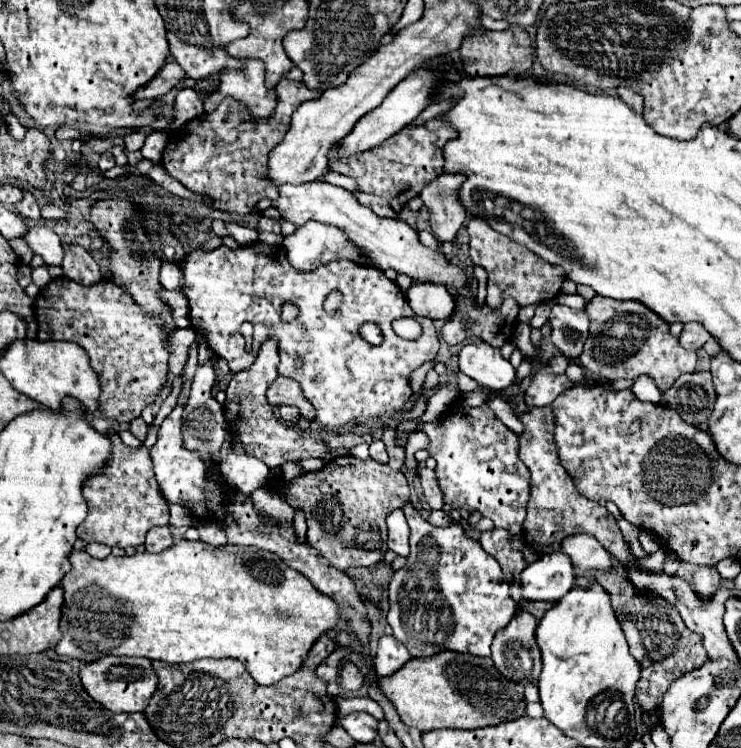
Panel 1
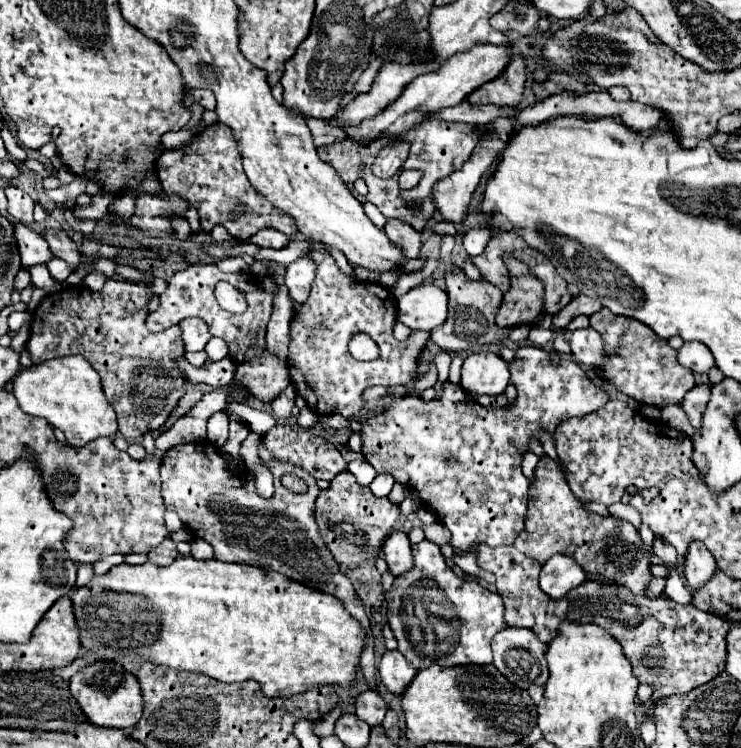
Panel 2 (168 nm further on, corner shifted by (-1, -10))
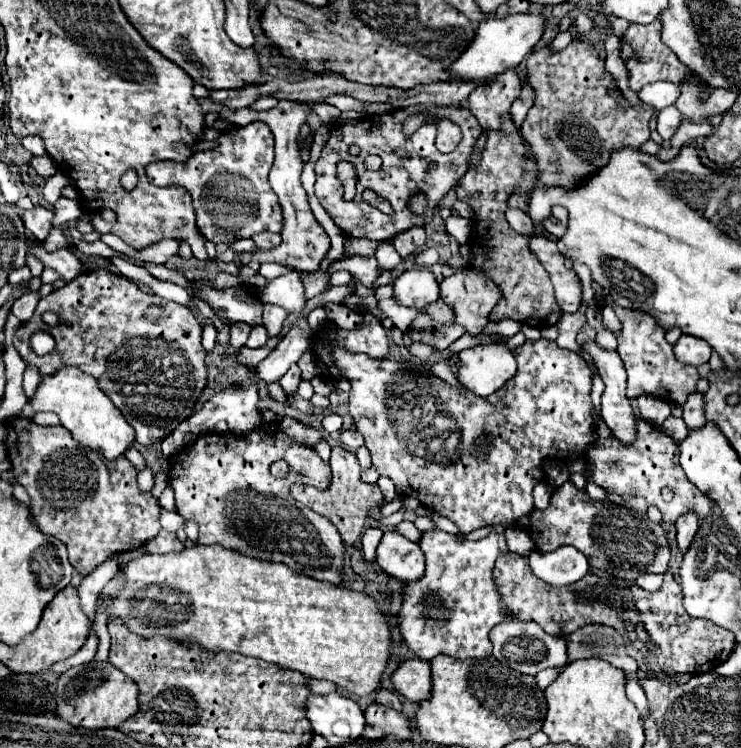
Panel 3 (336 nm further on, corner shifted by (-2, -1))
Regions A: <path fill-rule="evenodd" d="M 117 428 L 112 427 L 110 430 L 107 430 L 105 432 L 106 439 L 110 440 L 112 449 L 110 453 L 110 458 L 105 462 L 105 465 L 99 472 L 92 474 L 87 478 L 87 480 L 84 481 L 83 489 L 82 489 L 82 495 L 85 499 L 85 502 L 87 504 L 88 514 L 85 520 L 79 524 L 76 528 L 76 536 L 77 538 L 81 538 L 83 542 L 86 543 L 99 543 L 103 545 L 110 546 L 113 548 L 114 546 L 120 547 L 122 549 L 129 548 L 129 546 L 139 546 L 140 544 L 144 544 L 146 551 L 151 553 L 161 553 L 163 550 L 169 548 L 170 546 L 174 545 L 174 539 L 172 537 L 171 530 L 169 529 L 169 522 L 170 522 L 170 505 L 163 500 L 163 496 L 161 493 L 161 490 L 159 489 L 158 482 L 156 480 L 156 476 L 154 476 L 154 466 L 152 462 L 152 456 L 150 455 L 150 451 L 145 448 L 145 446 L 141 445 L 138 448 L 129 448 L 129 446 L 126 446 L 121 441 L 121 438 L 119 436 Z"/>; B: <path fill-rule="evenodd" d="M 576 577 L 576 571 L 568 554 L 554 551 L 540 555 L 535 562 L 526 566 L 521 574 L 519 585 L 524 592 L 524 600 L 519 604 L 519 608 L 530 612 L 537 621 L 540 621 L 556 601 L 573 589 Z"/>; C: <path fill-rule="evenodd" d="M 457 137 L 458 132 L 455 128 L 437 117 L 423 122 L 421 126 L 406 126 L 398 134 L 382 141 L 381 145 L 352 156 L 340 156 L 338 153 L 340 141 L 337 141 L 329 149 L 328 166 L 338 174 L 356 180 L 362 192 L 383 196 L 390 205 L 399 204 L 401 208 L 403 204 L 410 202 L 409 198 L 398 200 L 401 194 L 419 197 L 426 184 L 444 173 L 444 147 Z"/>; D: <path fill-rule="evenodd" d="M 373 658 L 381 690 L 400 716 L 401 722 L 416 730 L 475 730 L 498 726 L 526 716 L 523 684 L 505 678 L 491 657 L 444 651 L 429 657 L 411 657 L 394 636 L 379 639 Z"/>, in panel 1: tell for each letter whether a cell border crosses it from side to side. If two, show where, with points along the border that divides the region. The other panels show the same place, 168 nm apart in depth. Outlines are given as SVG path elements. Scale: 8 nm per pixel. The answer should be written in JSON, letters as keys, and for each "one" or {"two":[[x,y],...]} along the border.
{"A":{"two":[[167,526],[154,526],[146,534],[144,543]]},"B":{"two":[[524,600],[552,600],[554,602]]},"C":"one","D":{"two":[[411,658],[390,675],[380,677]]}}

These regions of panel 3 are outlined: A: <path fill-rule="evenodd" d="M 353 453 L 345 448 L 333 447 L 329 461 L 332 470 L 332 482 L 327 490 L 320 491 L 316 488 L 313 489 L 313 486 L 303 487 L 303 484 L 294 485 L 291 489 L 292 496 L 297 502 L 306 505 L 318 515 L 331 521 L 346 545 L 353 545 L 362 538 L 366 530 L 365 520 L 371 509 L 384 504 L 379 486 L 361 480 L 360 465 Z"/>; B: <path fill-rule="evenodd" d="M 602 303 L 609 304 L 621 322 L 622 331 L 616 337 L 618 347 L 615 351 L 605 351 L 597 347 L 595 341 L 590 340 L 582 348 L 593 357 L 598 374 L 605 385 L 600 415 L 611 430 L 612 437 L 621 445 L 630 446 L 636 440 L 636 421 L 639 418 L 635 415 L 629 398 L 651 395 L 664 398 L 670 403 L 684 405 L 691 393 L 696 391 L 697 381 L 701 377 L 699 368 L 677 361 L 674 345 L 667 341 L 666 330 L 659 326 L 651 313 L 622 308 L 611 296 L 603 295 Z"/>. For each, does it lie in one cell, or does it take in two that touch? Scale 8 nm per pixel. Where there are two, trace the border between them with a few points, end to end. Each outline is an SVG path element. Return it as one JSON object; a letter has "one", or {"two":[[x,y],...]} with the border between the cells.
{"A":"one","B":{"two":[[616,349],[626,374],[625,395],[628,398]]}}

